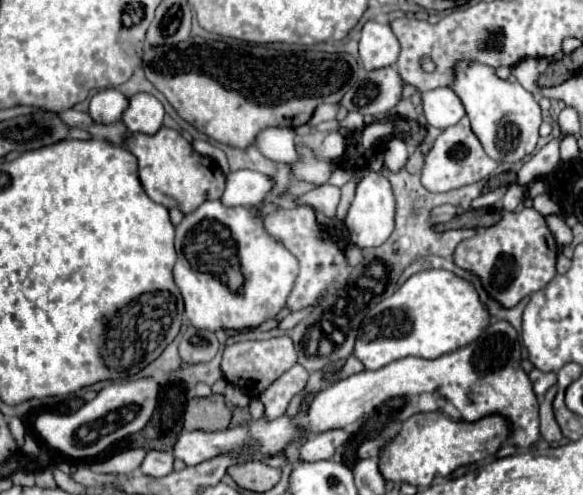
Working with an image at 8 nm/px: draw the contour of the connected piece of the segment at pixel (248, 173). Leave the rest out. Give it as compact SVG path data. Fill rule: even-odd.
M241 169L227 175L227 189L221 201L223 205L229 207L237 207L237 205L257 207L267 199L273 187L275 187L273 177L251 169Z

